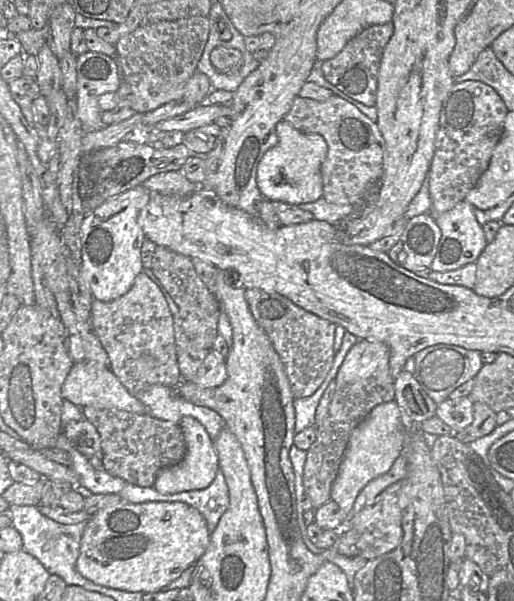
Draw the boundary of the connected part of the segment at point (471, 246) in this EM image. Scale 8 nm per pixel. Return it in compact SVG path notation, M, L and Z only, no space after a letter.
M461 201L446 212L432 215L441 230L441 238L431 264L431 271L456 270L477 261L488 242L482 226L475 217L474 209L475 207L469 202Z

